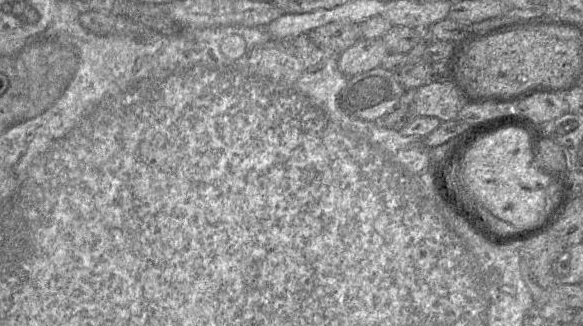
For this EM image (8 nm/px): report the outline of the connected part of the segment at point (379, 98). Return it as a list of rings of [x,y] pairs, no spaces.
[[[380,66],[348,77],[340,94],[340,107],[350,116],[379,120],[399,106],[404,92],[397,72]]]

